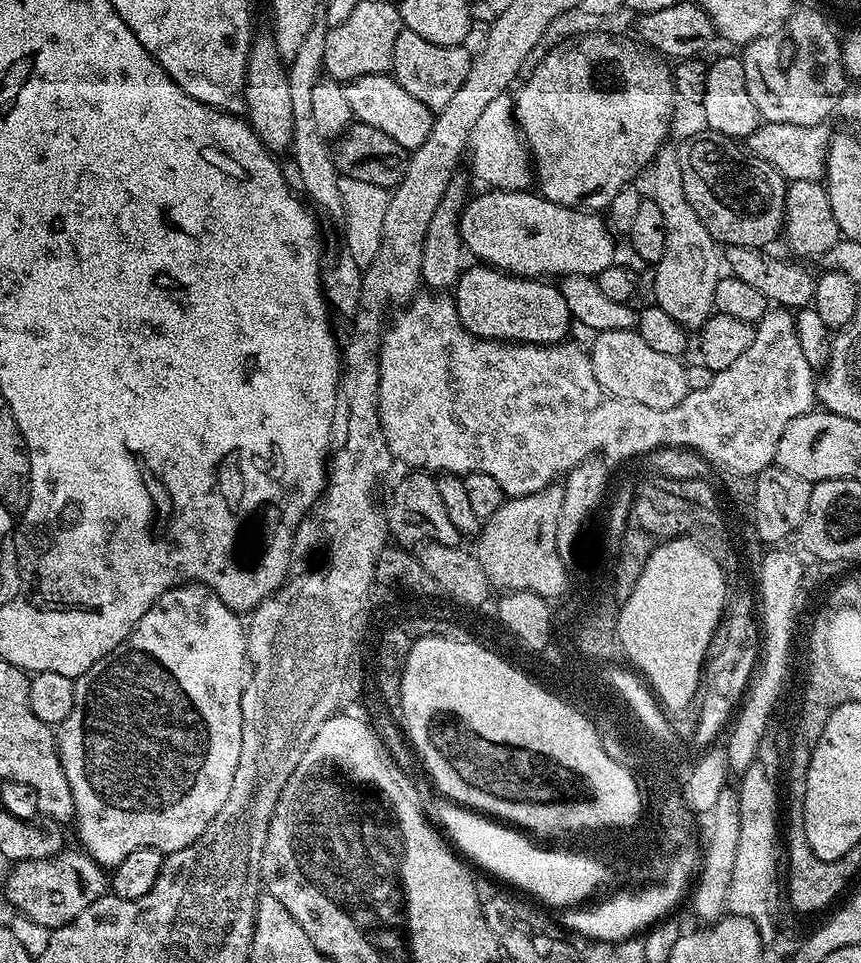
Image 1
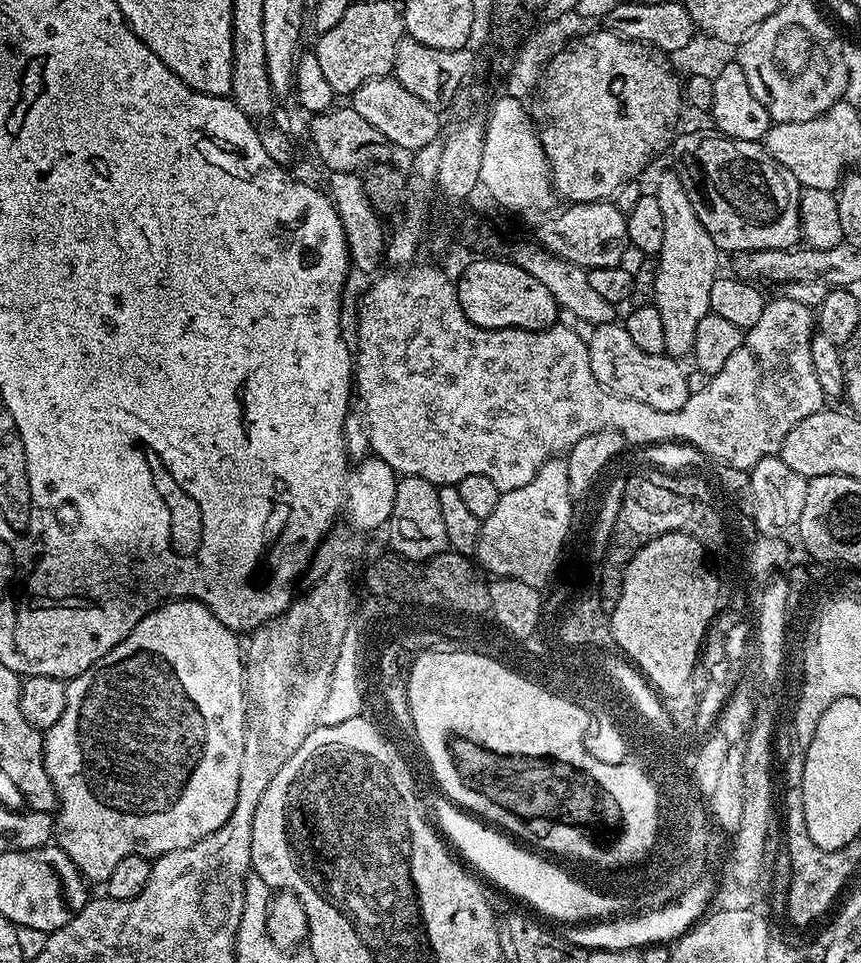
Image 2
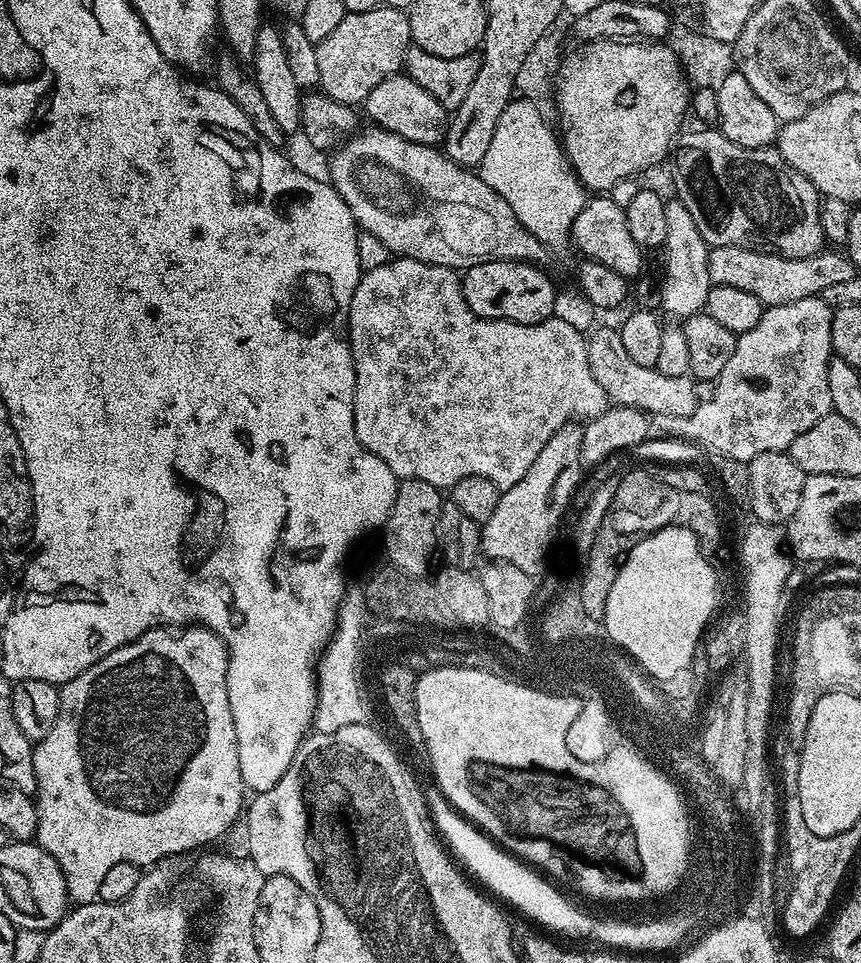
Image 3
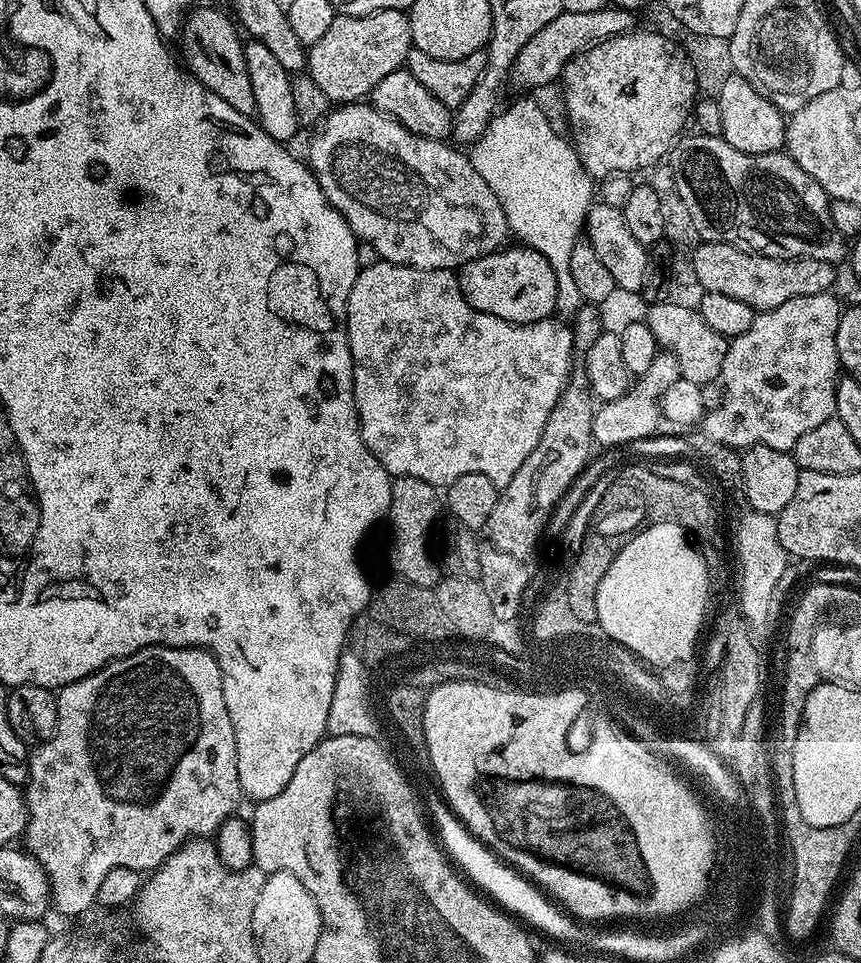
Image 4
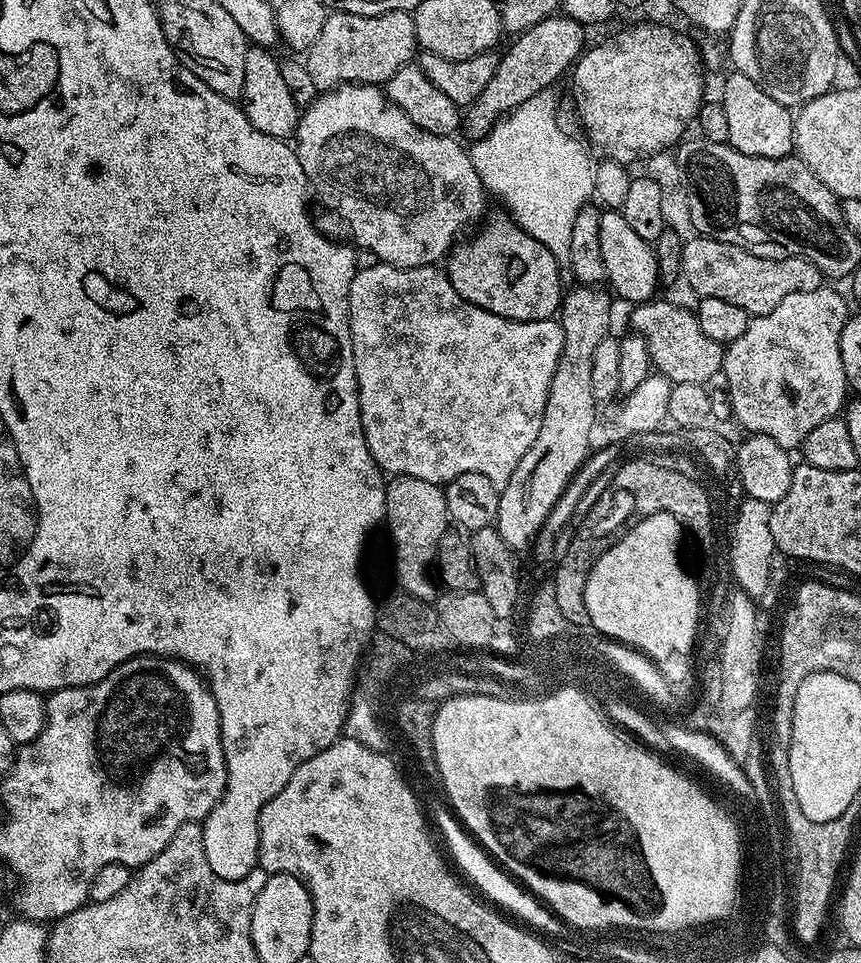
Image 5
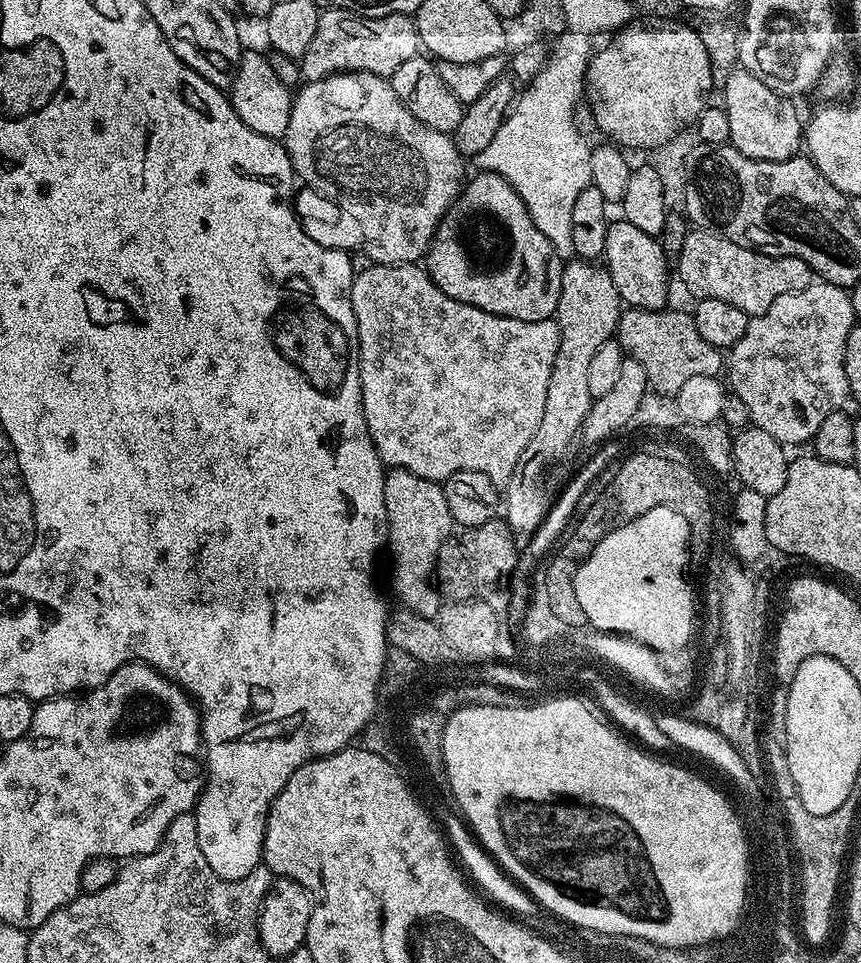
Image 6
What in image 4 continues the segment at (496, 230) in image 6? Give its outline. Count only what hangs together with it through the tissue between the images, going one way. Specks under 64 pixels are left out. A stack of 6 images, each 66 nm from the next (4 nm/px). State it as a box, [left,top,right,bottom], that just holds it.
[459,246,556,324]

